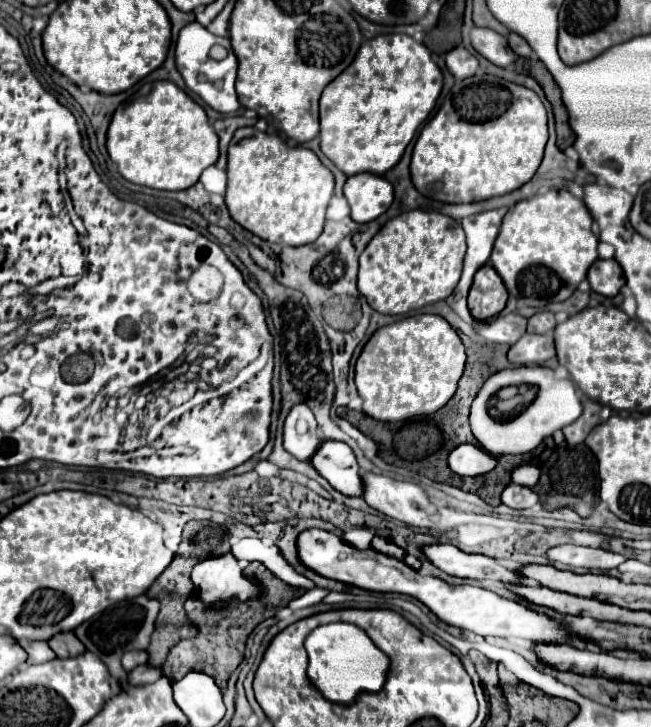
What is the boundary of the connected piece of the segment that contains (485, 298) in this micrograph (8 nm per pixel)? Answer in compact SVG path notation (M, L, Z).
M482 266L472 282L468 308L476 320L486 320L506 306L508 290L492 266Z

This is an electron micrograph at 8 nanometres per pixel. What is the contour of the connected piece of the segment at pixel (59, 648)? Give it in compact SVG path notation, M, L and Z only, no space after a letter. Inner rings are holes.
M64 632L64 634L54 634L50 638L50 646L52 650L60 656L60 658L68 658L68 656L76 656L82 654L86 648L84 644L76 638L74 632Z

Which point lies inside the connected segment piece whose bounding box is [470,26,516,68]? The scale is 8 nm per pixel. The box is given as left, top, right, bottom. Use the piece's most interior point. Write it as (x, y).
(493, 46)

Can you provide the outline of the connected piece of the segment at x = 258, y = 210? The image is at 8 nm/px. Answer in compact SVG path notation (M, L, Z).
M252 128L252 134L248 130L238 130L228 144L228 188L226 188L226 206L234 222L244 226L248 232L256 234L262 240L278 242L286 246L302 246L314 242L322 234L324 226L324 214L326 206L334 192L334 176L332 172L318 160L318 156L308 148L288 148L278 136L260 132Z

